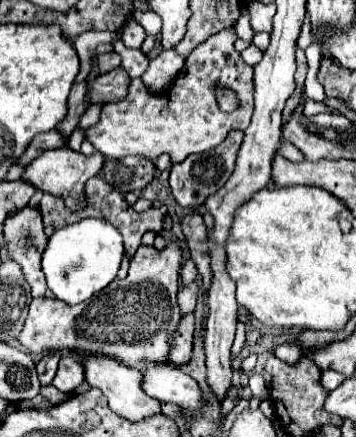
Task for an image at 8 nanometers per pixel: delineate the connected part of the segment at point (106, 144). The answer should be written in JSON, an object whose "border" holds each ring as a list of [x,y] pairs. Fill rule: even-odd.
{"border":[[[223,29],[203,41],[185,59],[173,85],[161,93],[149,93],[141,79],[133,79],[127,95],[121,101],[107,103],[99,123],[89,127],[85,137],[107,159],[123,159],[127,155],[157,159],[159,155],[169,153],[171,159],[179,163],[191,153],[203,153],[217,147],[233,129],[245,131],[253,113],[253,67],[245,65],[239,51],[231,45],[235,39],[235,29]],[[219,87],[235,91],[239,99],[235,111],[225,113],[219,109],[215,97]]]}

